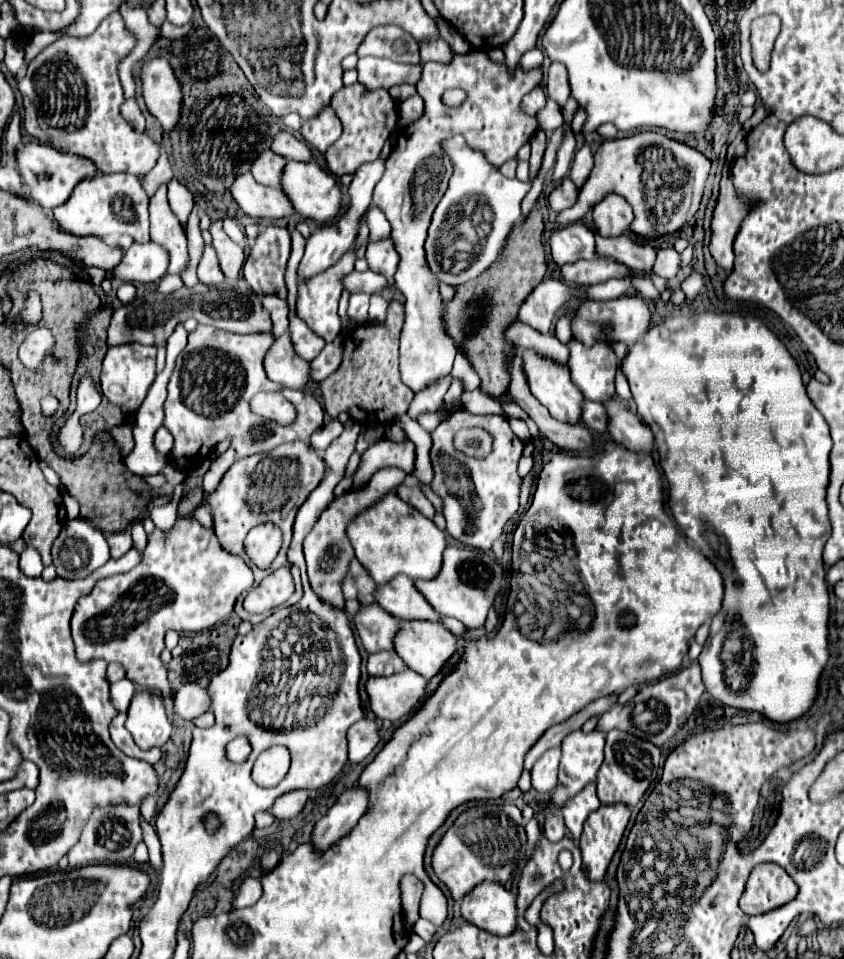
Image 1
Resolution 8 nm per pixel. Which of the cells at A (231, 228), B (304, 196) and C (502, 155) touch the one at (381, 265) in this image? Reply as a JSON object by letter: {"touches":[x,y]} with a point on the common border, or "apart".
{"A":"apart","B":"apart","C":{"touches":[399,258]}}

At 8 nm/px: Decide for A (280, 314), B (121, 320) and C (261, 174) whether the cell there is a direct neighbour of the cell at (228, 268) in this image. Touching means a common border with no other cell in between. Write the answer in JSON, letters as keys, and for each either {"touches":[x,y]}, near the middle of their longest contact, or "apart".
{"A":"apart","B":{"touches":[231,283]},"C":"apart"}

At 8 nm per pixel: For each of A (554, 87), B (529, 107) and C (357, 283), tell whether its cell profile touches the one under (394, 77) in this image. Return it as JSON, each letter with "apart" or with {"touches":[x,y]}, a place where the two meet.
{"A":"apart","B":"apart","C":"apart"}

